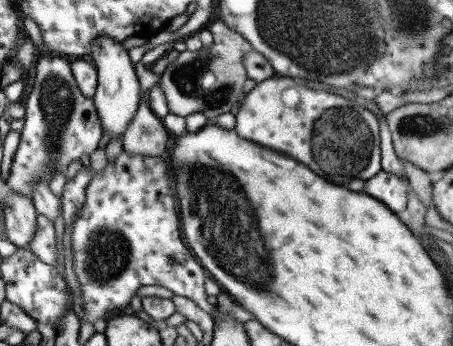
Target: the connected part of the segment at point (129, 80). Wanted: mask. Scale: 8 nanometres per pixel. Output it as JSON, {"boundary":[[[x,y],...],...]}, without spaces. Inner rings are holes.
{"boundary":[[[98,37],[91,46],[90,61],[97,74],[97,87],[91,98],[98,120],[102,124],[102,133],[106,133],[110,140],[112,138],[122,139],[122,134],[132,121],[138,106],[139,84],[135,75],[134,65],[130,62],[127,50],[120,42],[110,37]]]}

